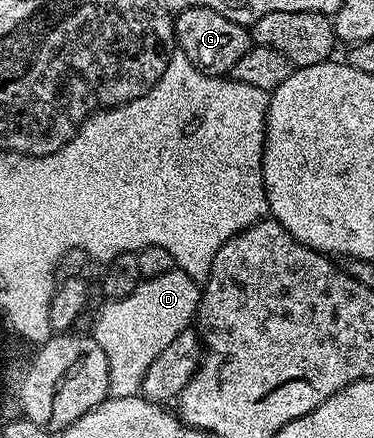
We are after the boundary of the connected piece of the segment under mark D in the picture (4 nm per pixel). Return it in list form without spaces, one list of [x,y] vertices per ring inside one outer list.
[[[179,268],[166,272],[166,276],[145,278],[130,292],[130,296],[105,301],[96,327],[90,330],[98,348],[106,352],[110,368],[108,392],[114,398],[135,398],[146,376],[146,368],[182,331],[193,325],[196,307],[200,305],[201,287],[197,279],[186,276]]]

